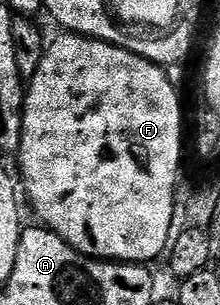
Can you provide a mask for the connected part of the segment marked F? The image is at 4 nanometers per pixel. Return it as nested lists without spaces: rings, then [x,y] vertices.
[[[58,34],[46,46],[46,53],[40,62],[40,70],[28,82],[22,101],[22,141],[16,153],[18,168],[22,171],[20,184],[24,196],[30,199],[34,212],[41,223],[55,232],[68,246],[80,254],[91,256],[94,260],[113,260],[123,264],[145,265],[146,260],[154,260],[165,253],[169,226],[172,223],[174,188],[180,181],[178,167],[182,164],[182,104],[178,101],[179,89],[168,82],[165,71],[143,56],[129,52],[115,44],[103,40],[93,40],[90,36],[77,34]]]

